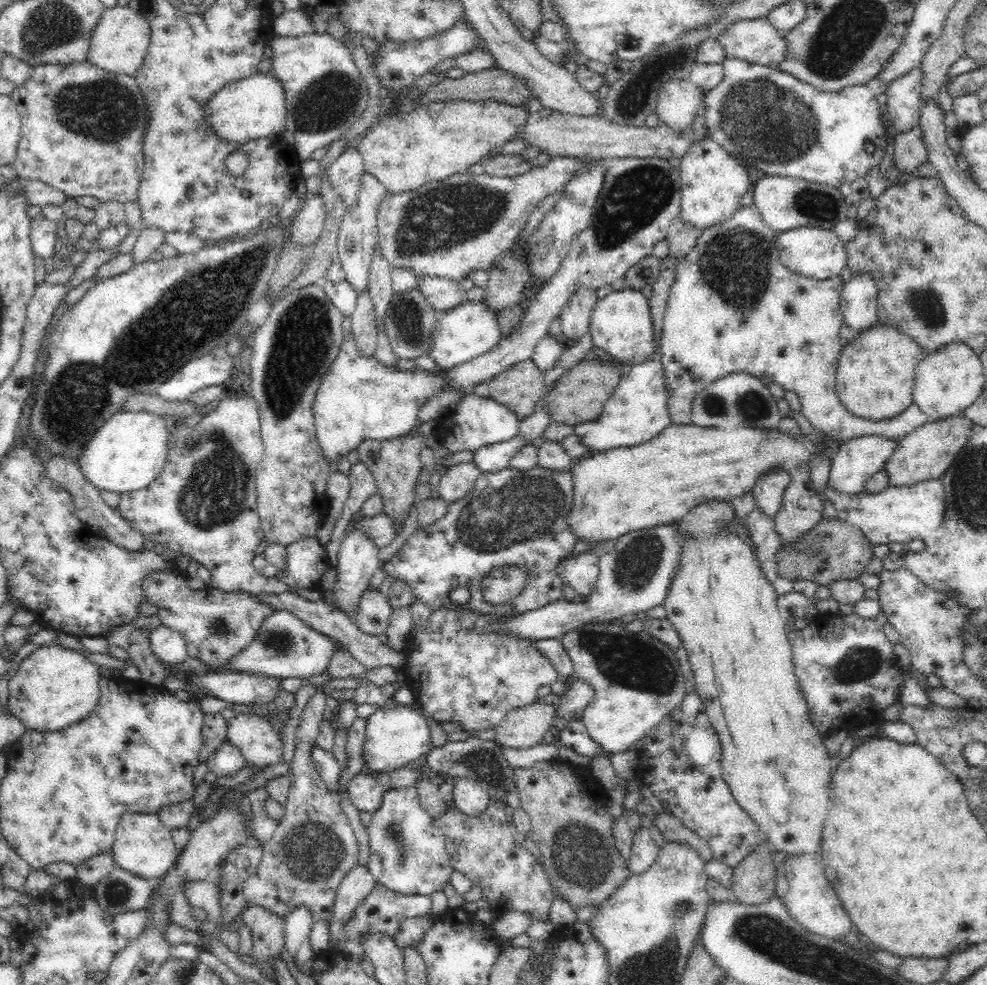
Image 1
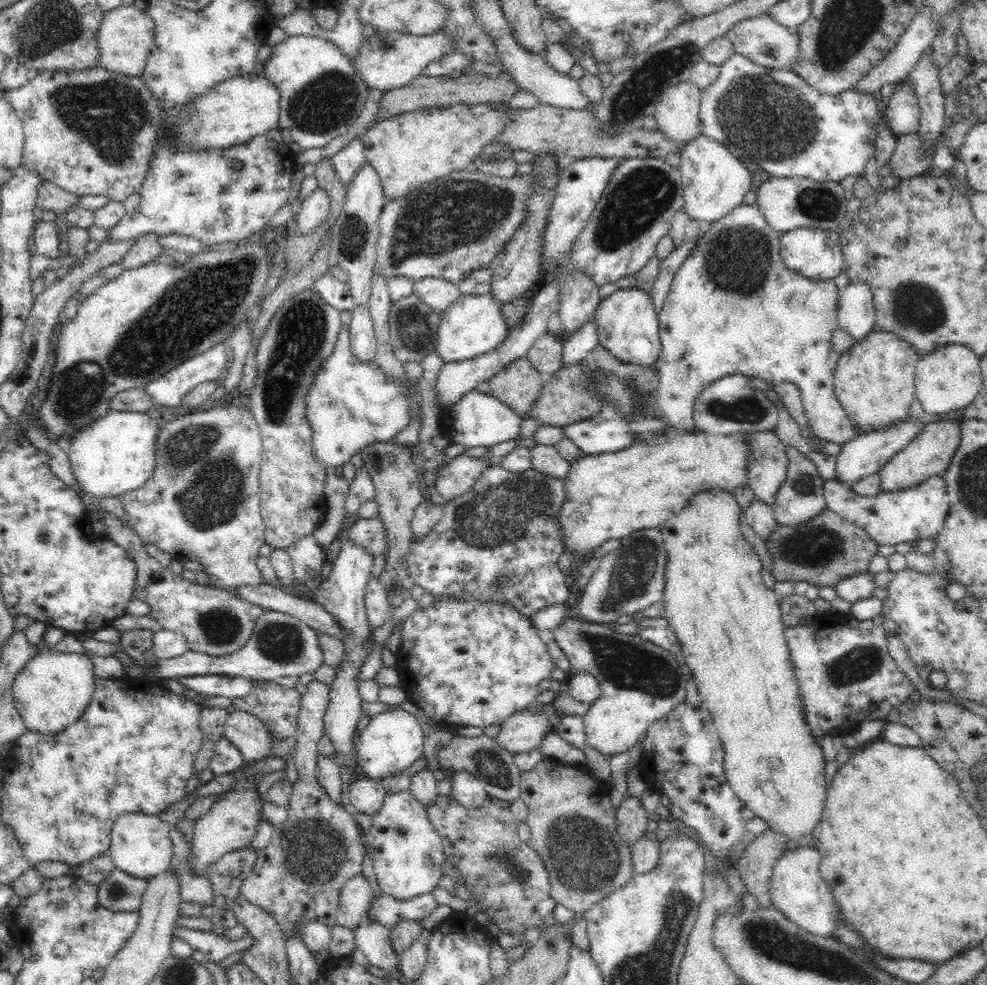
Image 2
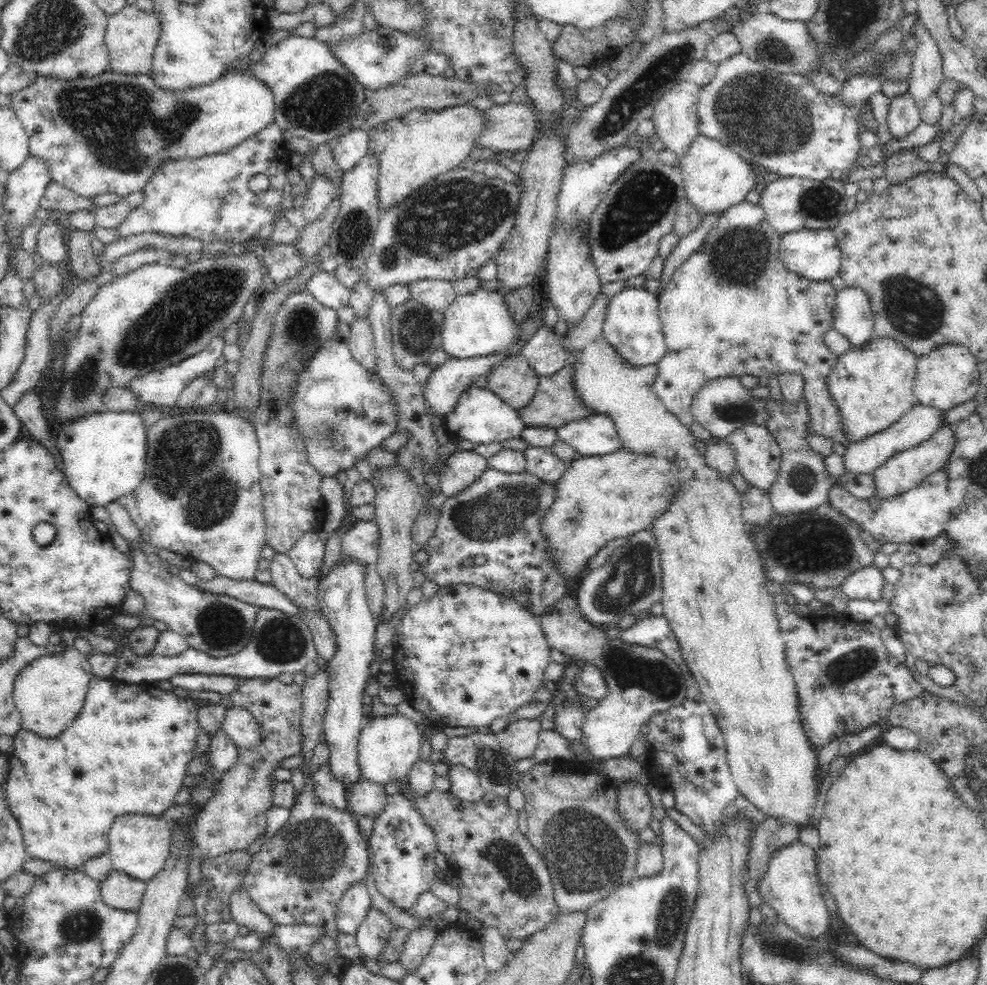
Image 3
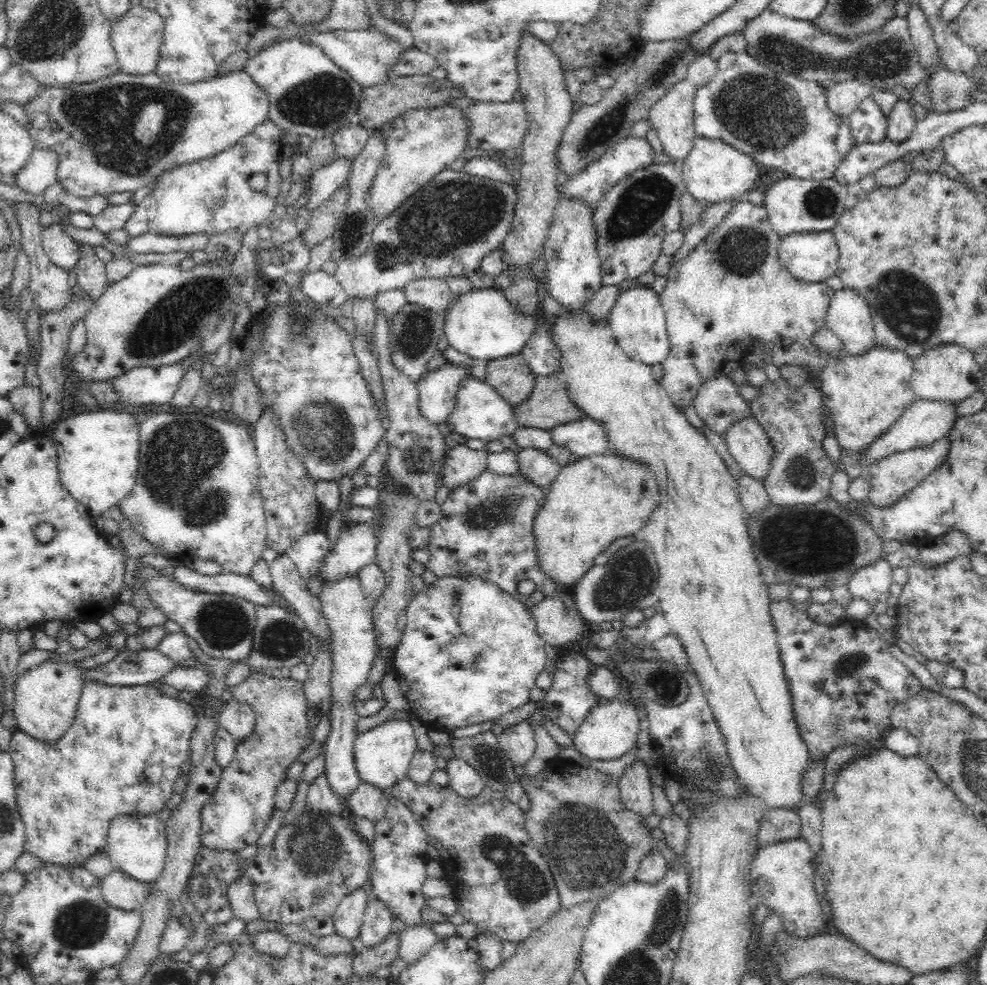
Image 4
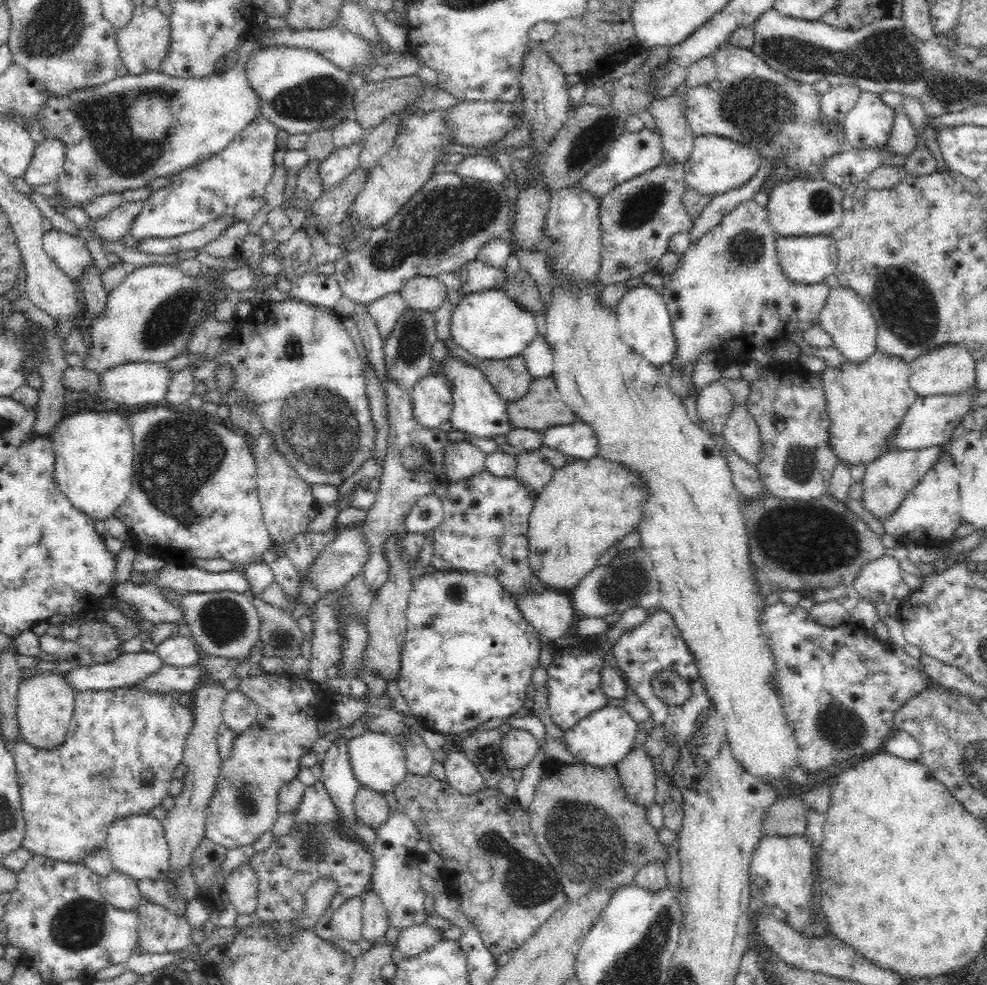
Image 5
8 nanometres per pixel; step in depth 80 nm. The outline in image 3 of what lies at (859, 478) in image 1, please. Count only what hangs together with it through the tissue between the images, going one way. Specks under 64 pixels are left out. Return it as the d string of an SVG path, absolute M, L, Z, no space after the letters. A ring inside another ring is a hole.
M920 404L914 405L898 422L891 424L888 428L875 432L856 442L849 442L842 455L844 474L850 473L854 476L859 474L873 473L879 466L882 466L891 456L908 450L932 436L932 432L944 424L940 410Z

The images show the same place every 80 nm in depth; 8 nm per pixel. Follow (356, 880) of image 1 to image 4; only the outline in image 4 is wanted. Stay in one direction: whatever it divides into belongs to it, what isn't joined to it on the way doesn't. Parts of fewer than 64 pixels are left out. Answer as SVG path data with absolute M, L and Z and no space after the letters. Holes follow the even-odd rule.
M363 885L344 896L333 916L337 934L347 939L359 936L363 914L371 895L369 886Z

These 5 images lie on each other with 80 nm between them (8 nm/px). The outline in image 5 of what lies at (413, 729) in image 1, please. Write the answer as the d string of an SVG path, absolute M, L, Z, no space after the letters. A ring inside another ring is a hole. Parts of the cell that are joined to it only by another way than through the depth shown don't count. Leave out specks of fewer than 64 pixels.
M406 726L404 734L367 731L348 741L351 767L361 786L368 787L384 795L391 792L392 788L404 780L408 775L407 767L405 766L407 759L405 744L409 737L408 731L410 731L410 726Z

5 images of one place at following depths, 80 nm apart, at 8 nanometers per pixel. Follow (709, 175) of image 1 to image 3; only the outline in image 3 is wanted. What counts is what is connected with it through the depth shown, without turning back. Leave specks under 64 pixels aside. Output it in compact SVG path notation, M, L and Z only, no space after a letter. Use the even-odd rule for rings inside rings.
M698 134L690 144L685 156L680 158L679 167L683 176L685 198L702 217L720 216L731 206L744 201L756 184L754 165L737 156L728 146L703 134Z

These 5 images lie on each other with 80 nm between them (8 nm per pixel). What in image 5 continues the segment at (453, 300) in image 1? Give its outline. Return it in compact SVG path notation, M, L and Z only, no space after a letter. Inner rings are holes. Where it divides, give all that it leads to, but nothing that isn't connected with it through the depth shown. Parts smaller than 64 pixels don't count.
M417 276L407 280L399 293L410 308L436 313L448 290L436 277Z

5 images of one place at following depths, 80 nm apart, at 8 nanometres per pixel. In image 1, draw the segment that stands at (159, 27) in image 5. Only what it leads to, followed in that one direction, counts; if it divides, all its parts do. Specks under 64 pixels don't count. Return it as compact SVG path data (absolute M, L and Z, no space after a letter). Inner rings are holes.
M114 5L104 9L96 26L92 29L86 60L105 71L134 76L144 62L150 40L148 21L140 15L140 12L136 13L126 6Z

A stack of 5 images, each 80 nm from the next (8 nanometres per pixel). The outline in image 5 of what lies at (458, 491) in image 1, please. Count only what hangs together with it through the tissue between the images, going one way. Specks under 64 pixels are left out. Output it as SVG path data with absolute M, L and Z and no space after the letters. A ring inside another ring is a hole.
M470 441L449 442L444 449L444 475L447 482L458 482L480 474L485 470L486 457L487 454L472 446Z

